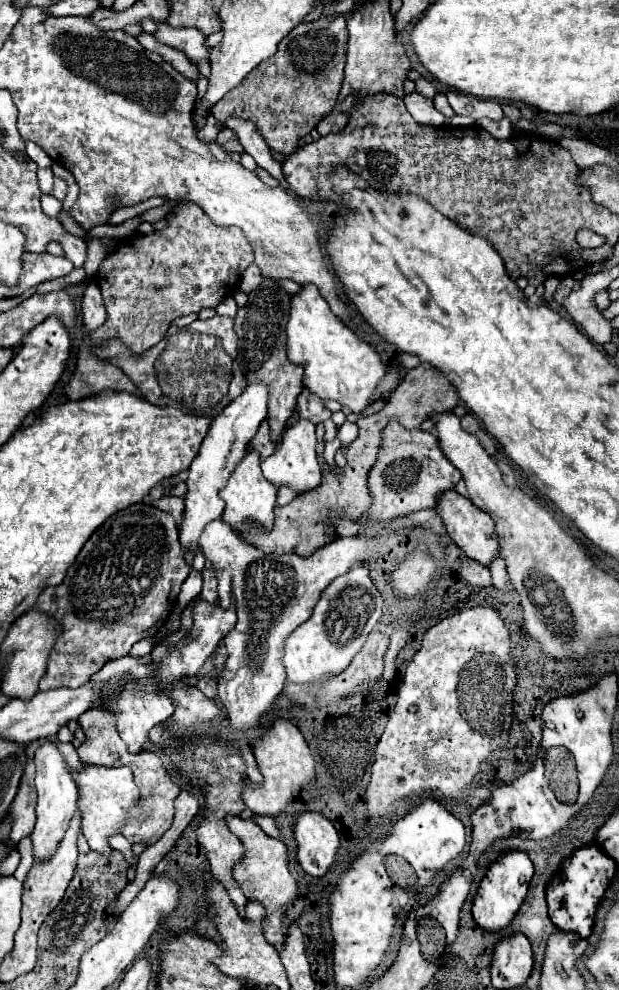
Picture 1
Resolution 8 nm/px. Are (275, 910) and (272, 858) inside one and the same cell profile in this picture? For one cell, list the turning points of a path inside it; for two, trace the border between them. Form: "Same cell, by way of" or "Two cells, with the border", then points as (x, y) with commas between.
Same cell, by way of (277, 884)

